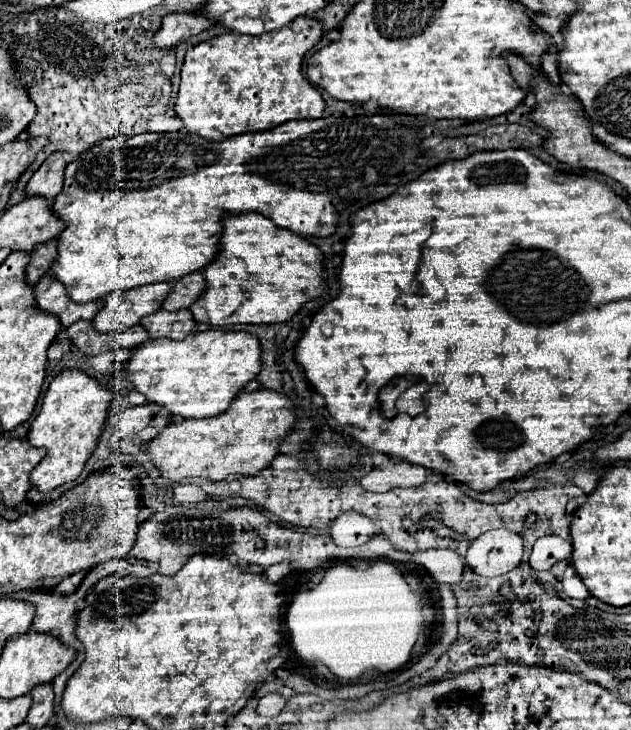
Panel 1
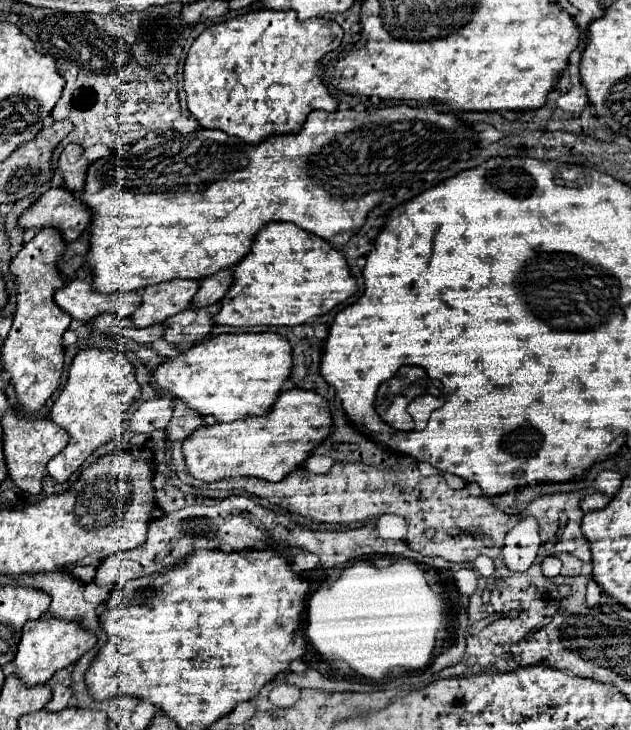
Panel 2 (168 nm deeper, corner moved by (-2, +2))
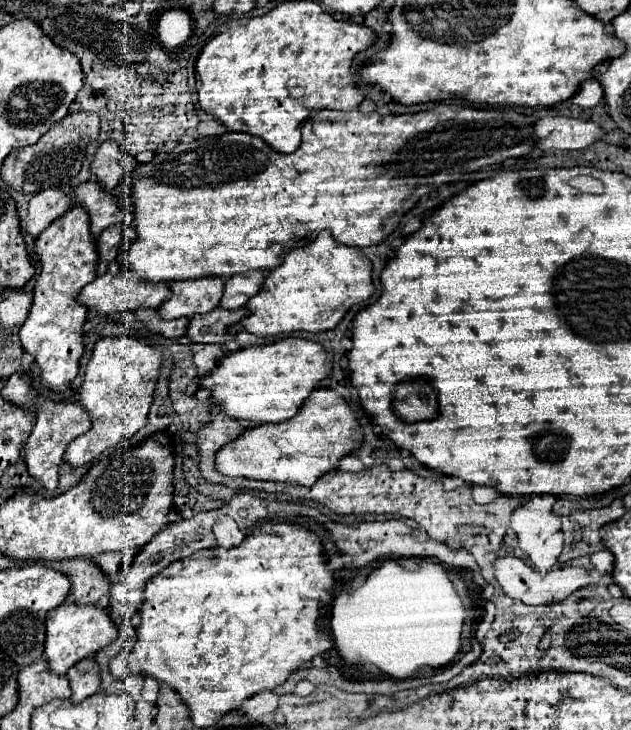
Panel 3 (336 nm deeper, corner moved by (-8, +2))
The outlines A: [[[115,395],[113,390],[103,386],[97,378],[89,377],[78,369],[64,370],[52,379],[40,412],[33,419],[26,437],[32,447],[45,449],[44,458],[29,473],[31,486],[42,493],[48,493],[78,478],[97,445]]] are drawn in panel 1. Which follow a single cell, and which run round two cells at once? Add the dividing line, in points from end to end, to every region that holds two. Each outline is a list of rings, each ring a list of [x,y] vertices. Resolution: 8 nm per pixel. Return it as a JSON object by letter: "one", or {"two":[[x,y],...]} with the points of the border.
{"A":"one"}

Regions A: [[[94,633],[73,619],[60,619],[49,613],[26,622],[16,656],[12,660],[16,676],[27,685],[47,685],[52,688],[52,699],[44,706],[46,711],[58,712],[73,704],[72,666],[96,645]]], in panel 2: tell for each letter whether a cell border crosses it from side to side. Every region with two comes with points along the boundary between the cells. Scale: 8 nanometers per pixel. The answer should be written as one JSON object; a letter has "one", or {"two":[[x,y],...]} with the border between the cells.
{"A":{"two":[[71,668],[60,668],[47,682]]}}

